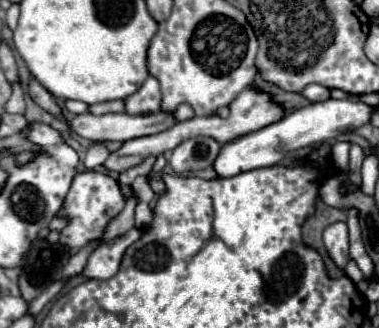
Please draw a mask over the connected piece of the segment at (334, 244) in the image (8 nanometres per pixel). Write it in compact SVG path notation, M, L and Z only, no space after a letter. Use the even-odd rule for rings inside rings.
M333 223L323 233L323 243L333 259L333 263L339 269L345 269L349 263L349 237L347 237L347 225L345 223Z

